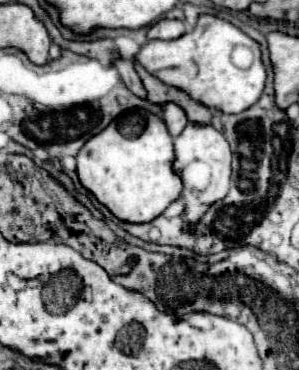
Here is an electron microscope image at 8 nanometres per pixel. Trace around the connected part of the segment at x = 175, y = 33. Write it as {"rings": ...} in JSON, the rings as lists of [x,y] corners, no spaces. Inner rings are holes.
{"rings":[[[161,19],[155,25],[149,27],[147,39],[177,39],[187,31],[183,21],[171,21],[171,19]]]}

